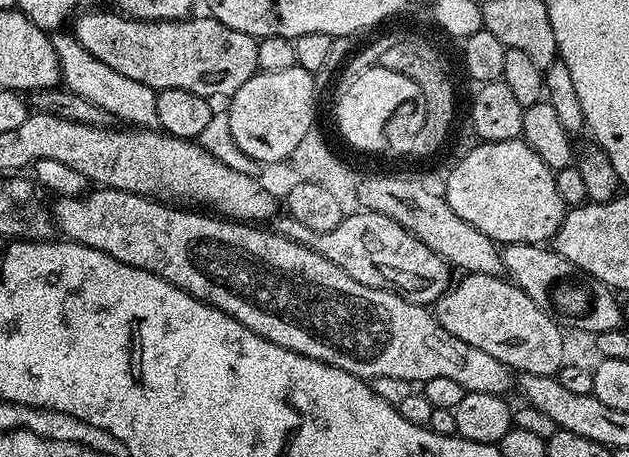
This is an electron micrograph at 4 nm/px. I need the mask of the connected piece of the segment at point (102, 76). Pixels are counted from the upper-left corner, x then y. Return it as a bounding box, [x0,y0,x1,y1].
[50,30,157,129]

